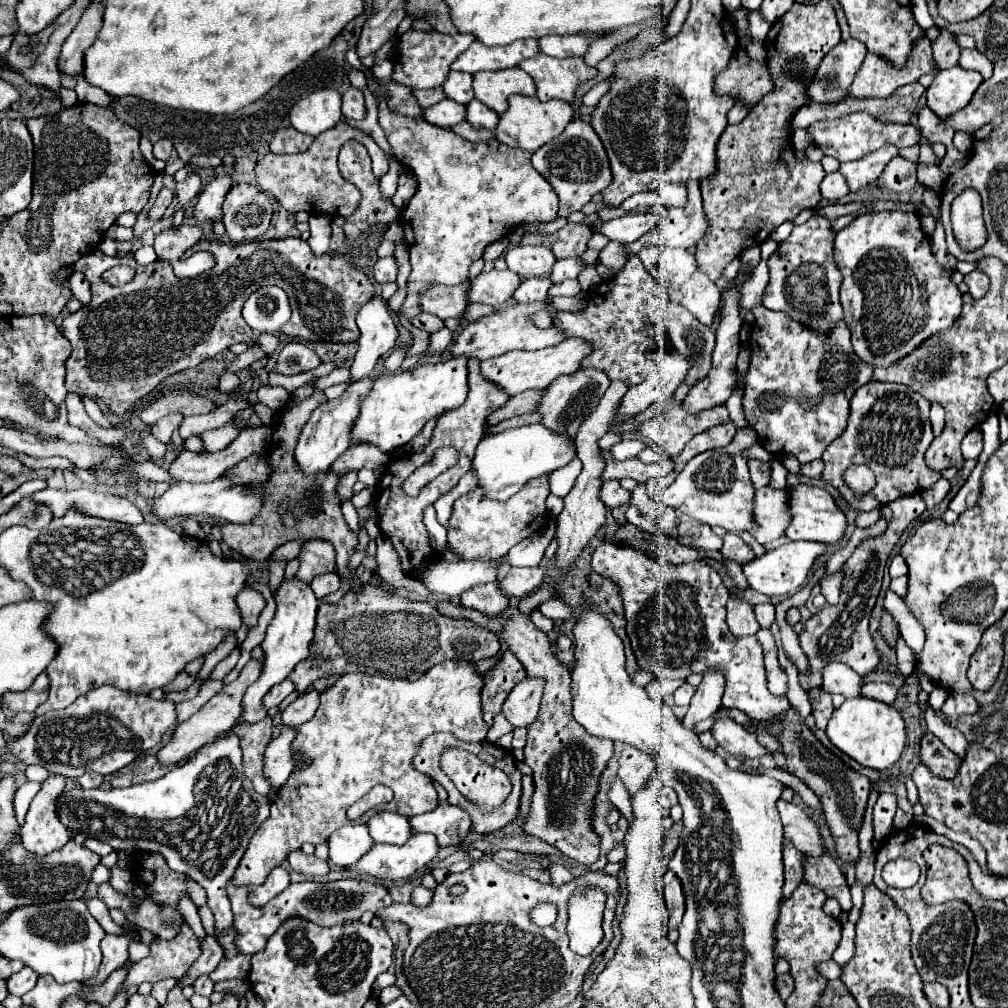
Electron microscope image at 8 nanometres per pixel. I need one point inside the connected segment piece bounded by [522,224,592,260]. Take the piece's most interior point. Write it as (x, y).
(570, 241)

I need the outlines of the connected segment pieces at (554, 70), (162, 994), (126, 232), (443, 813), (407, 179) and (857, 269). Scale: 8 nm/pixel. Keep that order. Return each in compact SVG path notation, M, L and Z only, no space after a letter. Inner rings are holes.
M536 54L534 58L522 60L520 68L528 72L536 84L536 96L540 100L560 98L574 104L576 86L594 78L596 68L584 64L582 58L552 58L546 54Z
M172 978L162 980L162 982L154 984L154 988L152 988L152 996L158 1000L158 1004L160 1004L160 1006L162 1006L162 1002L166 1002L166 994L168 994L168 990L170 990L174 984L178 984L178 982L176 982L176 980L172 980Z
M112 224L106 230L106 236L110 236L112 240L132 240L132 228L124 228L124 226Z
M446 802L446 804L440 804L432 812L412 816L410 828L412 832L434 834L438 840L438 846L444 848L444 846L456 846L458 842L466 838L466 834L470 832L470 818L462 808L450 806Z
M404 170L400 174L400 180L398 180L398 190L392 198L394 206L398 209L398 212L402 212L404 207L410 202L410 198L414 196L416 192L416 180L414 180L414 174Z
M884 210L858 216L836 234L834 258L844 276L840 286L840 304L844 308L844 322L852 330L854 352L864 362L870 362L874 366L890 366L898 362L898 358L906 356L908 350L914 350L918 342L924 342L926 338L950 328L954 320L960 316L962 292L950 278L952 270L946 270L936 262L930 250L930 240L922 230L918 212ZM894 250L900 252L904 258L902 264L904 272L898 272L898 266L894 262Z

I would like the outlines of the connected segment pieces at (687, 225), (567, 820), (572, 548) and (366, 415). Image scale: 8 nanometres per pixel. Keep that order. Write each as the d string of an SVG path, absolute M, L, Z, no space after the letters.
M686 182L688 190L688 202L682 208L668 208L666 220L660 222L654 230L644 234L640 240L626 244L624 250L628 256L638 254L644 246L678 246L678 248L690 248L702 238L702 232L706 230L706 216L702 210L702 198L700 198L700 186L696 182Z
M508 606L504 614L506 626L498 632L508 648L526 666L532 678L544 680L544 696L540 704L538 722L528 728L528 742L524 746L524 762L532 768L534 796L530 800L530 812L522 830L534 838L554 844L562 854L580 864L594 864L600 854L600 838L592 828L594 798L598 794L600 776L614 756L614 742L606 738L594 738L574 722L570 712L570 670L554 654L554 644L544 632L536 632L530 616L522 614L518 606Z
M580 444L576 450L576 456L582 460L584 468L574 484L574 488L568 492L568 496L564 498L564 510L558 516L558 530L556 530L556 538L558 538L558 552L556 552L556 564L562 572L568 572L570 566L574 564L574 560L578 558L578 554L582 552L582 548L588 544L588 540L592 540L596 536L596 532L604 526L606 518L606 508L602 506L602 502L598 502L598 486L602 486L600 474L602 474L602 458L600 458L600 448L598 444Z
M450 358L438 364L422 364L412 372L378 376L368 396L360 398L360 414L350 430L350 444L372 444L382 452L392 452L408 444L424 424L448 410L462 406L468 394L466 358Z

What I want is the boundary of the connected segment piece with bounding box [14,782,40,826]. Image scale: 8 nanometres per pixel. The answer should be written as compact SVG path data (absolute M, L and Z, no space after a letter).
M24 782L24 784L18 788L14 806L16 806L16 814L18 814L18 824L20 824L20 826L22 826L22 818L24 818L26 812L28 812L28 806L30 806L32 798L38 794L38 790L40 790L40 784L38 784L38 782Z

